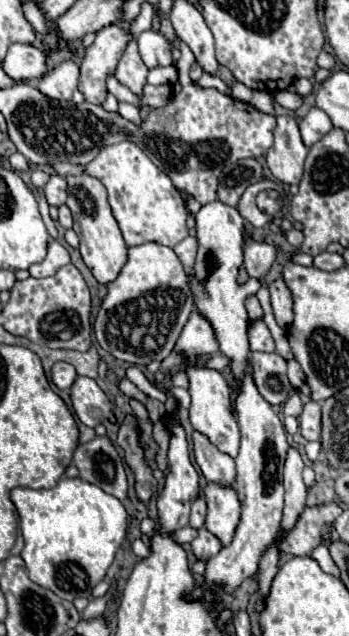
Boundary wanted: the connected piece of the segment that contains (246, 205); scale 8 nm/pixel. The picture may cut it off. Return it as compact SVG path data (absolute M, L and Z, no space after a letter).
M259 180L257 184L251 184L245 192L243 192L243 196L241 196L241 200L239 200L239 212L241 212L241 216L245 218L245 222L249 222L253 228L259 228L259 226L265 226L267 222L271 222L271 218L267 216L267 214L263 214L259 208L257 208L257 204L255 204L255 196L261 192L261 190L273 189L280 193L283 199L285 199L285 192L283 190L282 185L277 182L271 182L271 180Z

